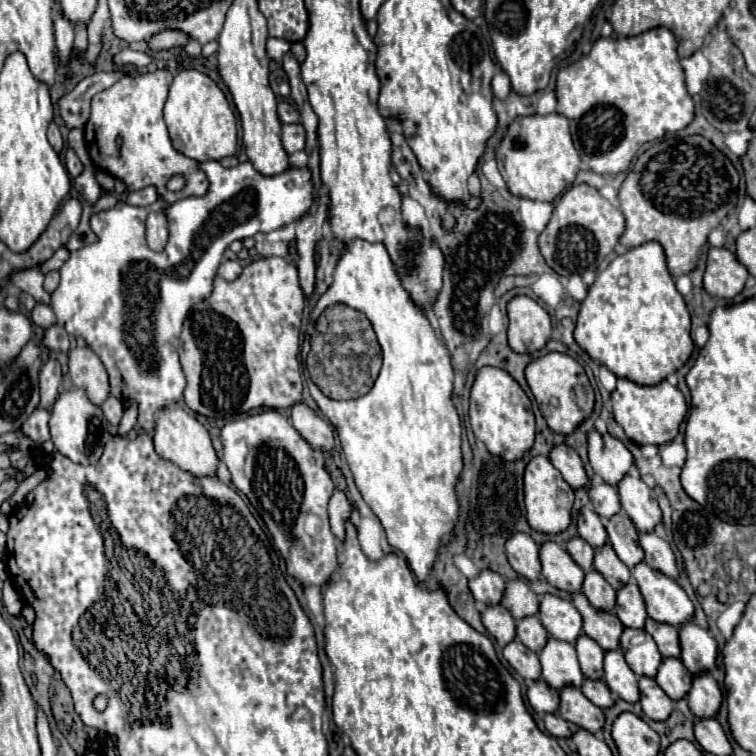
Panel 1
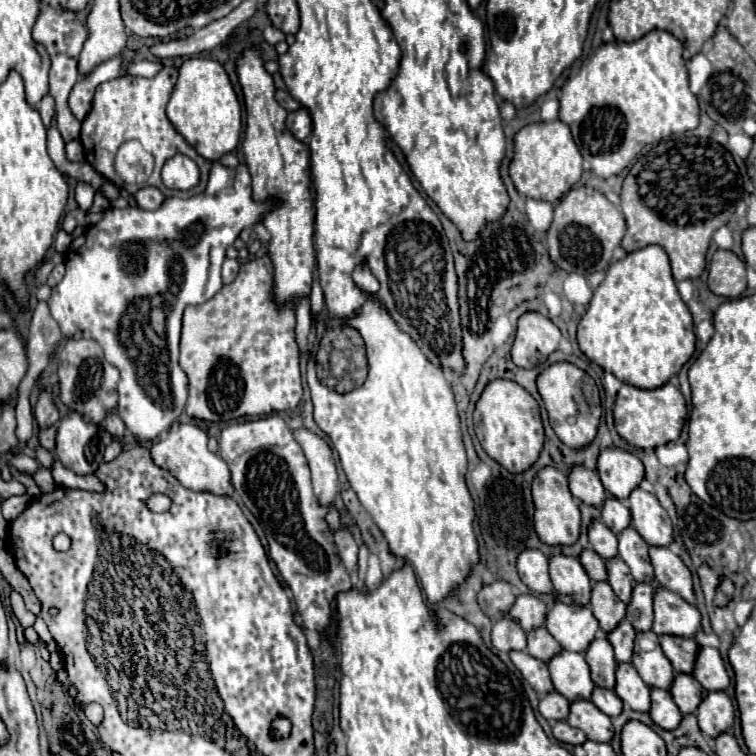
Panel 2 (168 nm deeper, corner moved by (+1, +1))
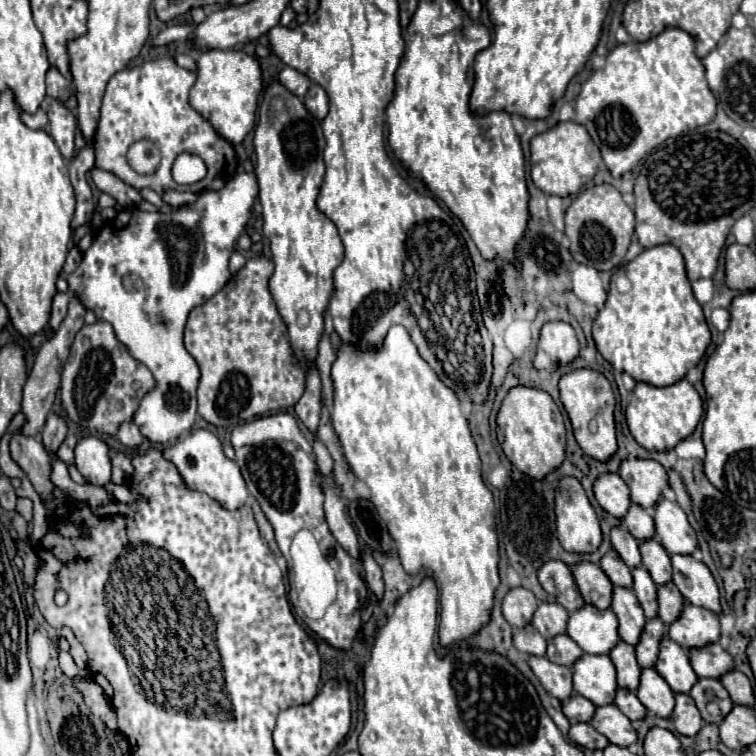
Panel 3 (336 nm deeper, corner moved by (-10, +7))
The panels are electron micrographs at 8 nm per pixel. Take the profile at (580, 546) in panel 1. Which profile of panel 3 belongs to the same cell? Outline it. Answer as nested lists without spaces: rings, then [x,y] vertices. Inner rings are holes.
[[[611,549],[603,555],[601,559],[601,569],[605,571],[605,575],[611,579],[613,585],[619,585],[619,587],[627,587],[631,589],[631,571],[629,567],[623,563],[623,559],[619,559],[617,551]]]

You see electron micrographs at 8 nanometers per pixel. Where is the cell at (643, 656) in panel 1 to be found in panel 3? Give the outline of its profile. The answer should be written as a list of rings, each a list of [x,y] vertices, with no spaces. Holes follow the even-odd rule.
[[[671,639],[663,641],[655,669],[675,693],[689,693],[697,679],[689,663],[689,653]]]

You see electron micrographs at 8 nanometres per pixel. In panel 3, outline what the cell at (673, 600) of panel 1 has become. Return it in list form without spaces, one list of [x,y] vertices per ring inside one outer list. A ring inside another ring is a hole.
[[[685,601],[681,615],[669,625],[669,637],[685,649],[703,647],[719,639],[719,617]]]

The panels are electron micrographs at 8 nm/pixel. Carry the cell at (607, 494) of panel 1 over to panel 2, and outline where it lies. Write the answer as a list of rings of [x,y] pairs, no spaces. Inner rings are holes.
[[[608,497],[604,507],[600,509],[602,511],[602,519],[604,523],[616,533],[620,535],[630,523],[632,523],[632,515],[630,515],[630,509],[626,503],[614,499],[614,497]]]

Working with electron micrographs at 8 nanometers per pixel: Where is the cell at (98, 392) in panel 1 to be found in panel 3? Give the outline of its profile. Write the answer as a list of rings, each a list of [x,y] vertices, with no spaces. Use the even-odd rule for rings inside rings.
[[[97,321],[85,325],[75,337],[71,355],[61,373],[61,401],[67,417],[83,431],[115,435],[119,423],[133,419],[139,399],[151,389],[151,383],[155,383],[151,371],[127,353],[127,349],[115,339],[113,327]]]

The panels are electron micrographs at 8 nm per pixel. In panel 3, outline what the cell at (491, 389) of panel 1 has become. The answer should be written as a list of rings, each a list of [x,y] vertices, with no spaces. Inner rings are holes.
[[[517,385],[509,389],[497,413],[497,441],[507,459],[525,475],[543,479],[565,459],[565,423],[549,393]]]

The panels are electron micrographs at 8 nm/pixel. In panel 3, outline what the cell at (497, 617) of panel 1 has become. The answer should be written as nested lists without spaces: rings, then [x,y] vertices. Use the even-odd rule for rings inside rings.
[[[525,625],[513,631],[513,647],[527,655],[545,655],[547,641],[541,637],[539,631],[535,631],[533,625]]]

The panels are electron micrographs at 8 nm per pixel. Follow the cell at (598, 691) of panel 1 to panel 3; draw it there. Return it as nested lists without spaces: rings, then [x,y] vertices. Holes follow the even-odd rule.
[[[617,689],[615,695],[615,705],[629,717],[629,719],[643,719],[647,709],[643,707],[643,703],[637,699],[637,695],[633,691],[627,689]]]

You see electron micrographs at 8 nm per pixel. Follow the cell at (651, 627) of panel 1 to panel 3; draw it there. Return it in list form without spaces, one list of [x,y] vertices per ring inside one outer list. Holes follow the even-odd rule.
[[[719,643],[689,649],[689,659],[697,677],[717,679],[719,675],[723,675],[723,671],[729,671],[733,667],[731,655]]]

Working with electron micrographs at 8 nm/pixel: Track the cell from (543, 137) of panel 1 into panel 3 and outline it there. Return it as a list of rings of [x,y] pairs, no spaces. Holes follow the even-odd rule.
[[[575,121],[557,123],[545,133],[531,139],[531,179],[537,189],[546,196],[567,197],[575,195],[583,185],[587,185],[601,161],[599,147],[587,135],[587,129]]]

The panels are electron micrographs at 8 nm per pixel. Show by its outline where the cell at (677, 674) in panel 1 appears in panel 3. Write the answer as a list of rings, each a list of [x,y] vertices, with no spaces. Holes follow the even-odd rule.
[[[699,679],[693,685],[693,689],[689,691],[689,695],[693,697],[693,701],[705,721],[709,721],[709,711],[707,711],[709,701],[715,701],[723,715],[727,715],[727,711],[733,707],[731,697],[727,695],[727,689],[719,683],[719,679]]]

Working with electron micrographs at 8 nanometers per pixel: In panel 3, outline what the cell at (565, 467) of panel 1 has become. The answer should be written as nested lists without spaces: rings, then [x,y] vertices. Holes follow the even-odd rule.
[[[617,473],[599,475],[593,485],[593,493],[597,503],[609,515],[615,515],[615,517],[623,517],[627,513],[627,507],[631,505],[629,487],[623,483],[623,479]]]

